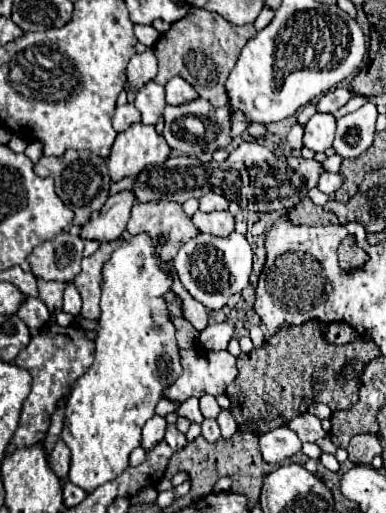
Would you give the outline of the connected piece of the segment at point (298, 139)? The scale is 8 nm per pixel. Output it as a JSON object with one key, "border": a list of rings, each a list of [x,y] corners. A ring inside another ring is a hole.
{"border":[[[296,123],[290,129],[290,133],[288,133],[288,143],[290,143],[290,147],[294,147],[294,149],[302,149],[303,134],[304,134],[304,128],[299,123]],[[296,131],[298,131],[298,133],[296,133]]]}

